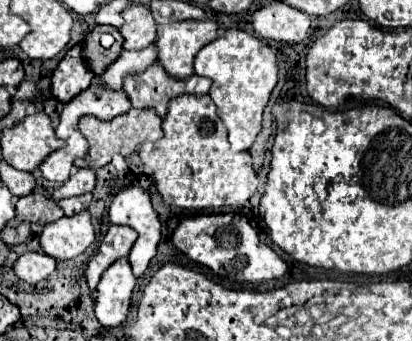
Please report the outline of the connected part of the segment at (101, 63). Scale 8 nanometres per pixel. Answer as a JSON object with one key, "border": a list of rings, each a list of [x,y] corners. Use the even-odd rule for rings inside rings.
{"border":[[[96,25],[84,39],[84,51],[82,55],[86,57],[90,69],[100,75],[112,61],[118,59],[118,55],[122,53],[122,35],[118,33],[118,29],[114,29],[112,25]],[[102,33],[110,33],[114,37],[114,45],[110,49],[104,49],[100,45],[100,35]]]}

